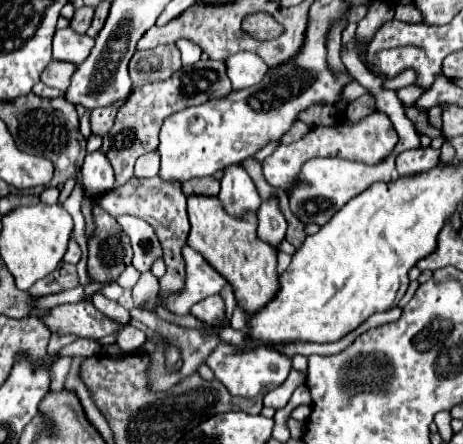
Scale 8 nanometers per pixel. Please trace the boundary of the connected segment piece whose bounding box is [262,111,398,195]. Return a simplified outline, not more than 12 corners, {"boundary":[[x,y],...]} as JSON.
{"boundary":[[386,113],[312,127],[262,161],[286,195],[314,157],[374,165],[398,143]]}

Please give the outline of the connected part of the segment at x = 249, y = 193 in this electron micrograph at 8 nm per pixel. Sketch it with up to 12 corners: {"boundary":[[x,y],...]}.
{"boundary":[[242,165],[224,169],[218,197],[236,217],[262,201]]}

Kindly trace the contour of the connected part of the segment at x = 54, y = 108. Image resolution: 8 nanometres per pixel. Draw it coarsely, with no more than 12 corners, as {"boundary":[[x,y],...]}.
{"boundary":[[64,97],[8,101],[22,151],[54,163],[52,187],[80,179],[86,139]]}

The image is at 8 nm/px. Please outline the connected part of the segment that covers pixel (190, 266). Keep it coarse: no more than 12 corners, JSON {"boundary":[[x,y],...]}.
{"boundary":[[184,247],[186,287],[162,303],[184,315],[190,307],[222,291],[228,283],[200,253]]}

